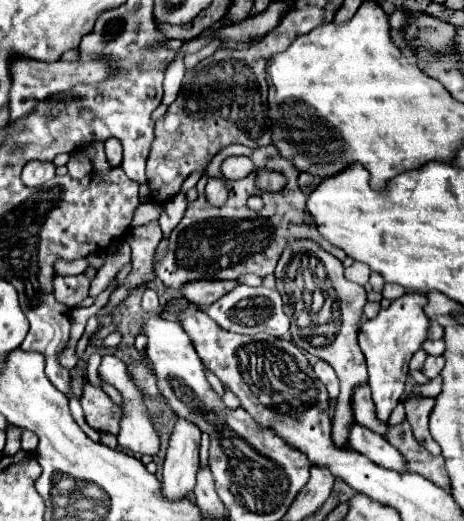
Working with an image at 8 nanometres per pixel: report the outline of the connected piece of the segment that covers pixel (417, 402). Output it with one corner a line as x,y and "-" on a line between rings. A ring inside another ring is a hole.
409,392
409,394
405,394
403,404
405,404
405,414
407,414
407,420
413,428
413,436
417,438
417,442
421,446
425,446
431,454
441,454
441,448
437,446
437,442
433,440
433,436
429,434
429,428
427,428
435,398

